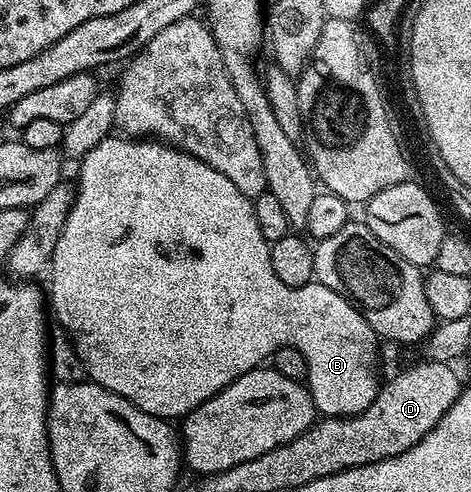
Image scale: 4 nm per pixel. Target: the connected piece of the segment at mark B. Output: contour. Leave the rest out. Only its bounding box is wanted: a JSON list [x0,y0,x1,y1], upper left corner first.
[49,135,381,419]

